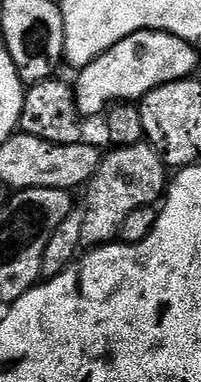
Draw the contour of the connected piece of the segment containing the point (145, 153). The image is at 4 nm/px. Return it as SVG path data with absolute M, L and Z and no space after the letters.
M147 143L131 145L130 147L116 147L111 150L113 153L103 154L100 166L96 174L86 186L88 198L84 201L82 212L82 239L81 246L99 247L102 245L113 244L119 238L122 231L122 223L126 223L134 211L138 211L147 205L155 206L157 202L165 196L170 184L170 169L164 164L164 160L158 155L158 151Z

